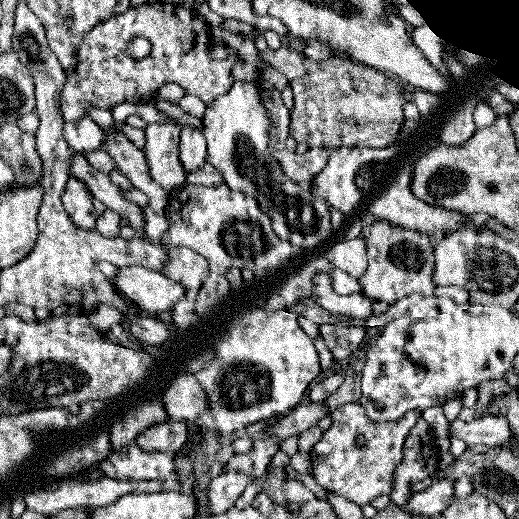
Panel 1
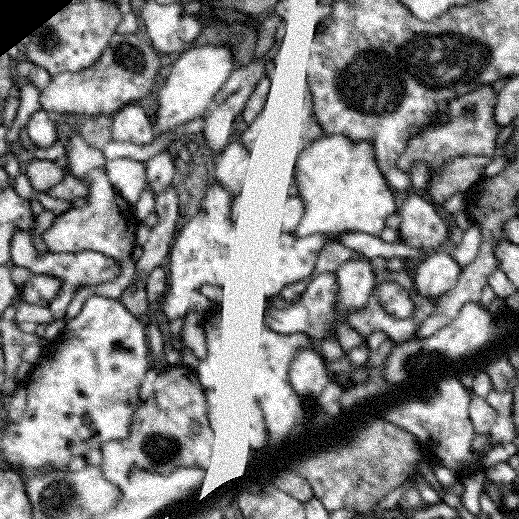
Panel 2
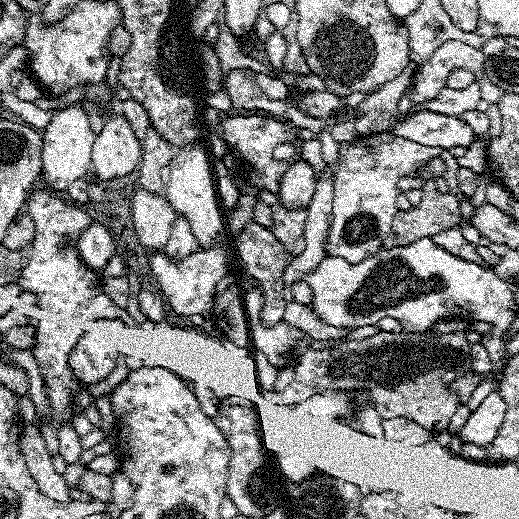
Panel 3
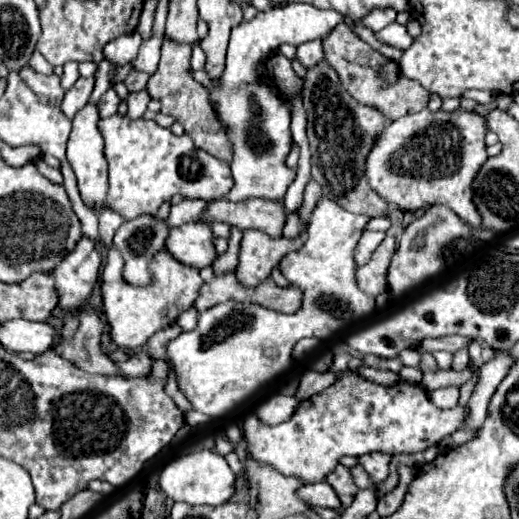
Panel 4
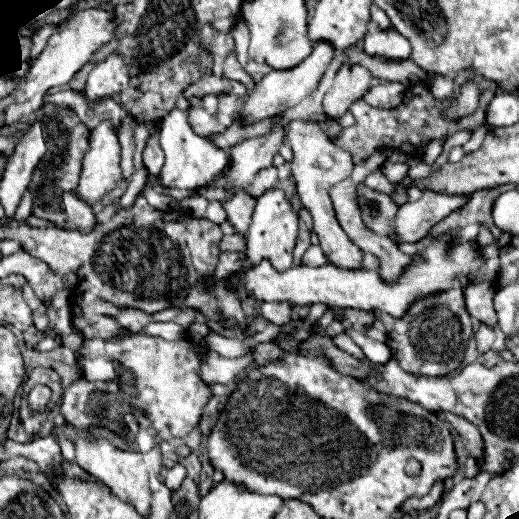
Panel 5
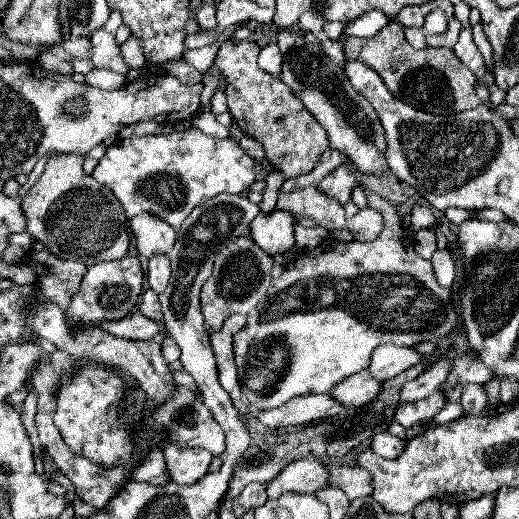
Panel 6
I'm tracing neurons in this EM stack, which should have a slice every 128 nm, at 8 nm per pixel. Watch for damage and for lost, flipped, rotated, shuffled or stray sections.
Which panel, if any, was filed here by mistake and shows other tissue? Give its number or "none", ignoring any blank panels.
5

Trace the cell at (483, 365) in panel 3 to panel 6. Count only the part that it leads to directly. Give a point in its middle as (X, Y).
(472, 161)

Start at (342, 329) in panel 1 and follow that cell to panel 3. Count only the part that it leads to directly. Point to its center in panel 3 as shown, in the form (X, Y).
(408, 375)

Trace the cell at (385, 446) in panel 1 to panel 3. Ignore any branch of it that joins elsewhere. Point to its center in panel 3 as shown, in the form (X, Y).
(70, 299)

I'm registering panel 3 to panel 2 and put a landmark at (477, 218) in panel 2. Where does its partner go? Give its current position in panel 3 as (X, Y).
(299, 98)

